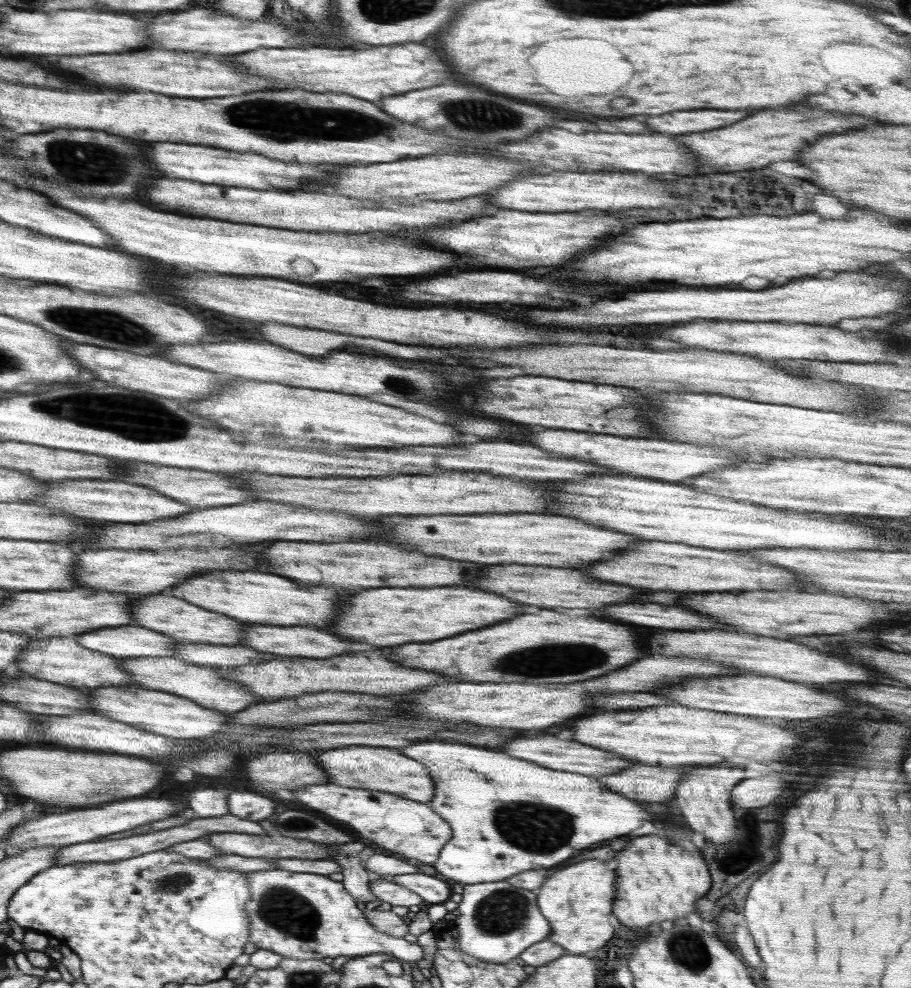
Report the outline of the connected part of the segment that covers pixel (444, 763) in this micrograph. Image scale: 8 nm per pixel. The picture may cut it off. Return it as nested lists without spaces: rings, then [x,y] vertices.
[[[430,740],[406,746],[402,748],[402,752],[404,756],[414,758],[426,764],[426,768],[430,768],[432,780],[436,784],[436,796],[430,802],[432,810],[446,818],[454,832],[452,840],[442,848],[434,868],[444,878],[456,882],[476,884],[504,881],[524,870],[554,866],[558,862],[568,860],[574,854],[574,850],[594,848],[602,840],[630,834],[652,816],[638,802],[628,800],[612,790],[606,790],[604,784],[592,776],[548,770],[544,766],[536,766],[534,762],[512,758],[498,750],[458,742]]]

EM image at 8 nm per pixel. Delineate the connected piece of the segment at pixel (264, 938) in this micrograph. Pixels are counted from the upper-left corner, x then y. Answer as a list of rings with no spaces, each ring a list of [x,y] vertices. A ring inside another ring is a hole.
[[[258,870],[246,873],[250,900],[244,904],[246,914],[250,919],[250,934],[248,942],[253,942],[258,948],[272,950],[285,958],[297,960],[322,960],[339,956],[361,957],[367,954],[386,953],[406,962],[416,963],[423,960],[424,948],[418,945],[416,939],[395,937],[376,930],[364,916],[364,911],[358,908],[358,903],[350,896],[340,881],[334,881],[322,874],[308,872],[297,873],[282,870]]]

